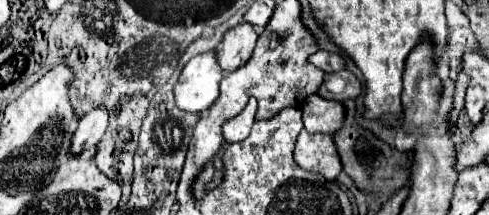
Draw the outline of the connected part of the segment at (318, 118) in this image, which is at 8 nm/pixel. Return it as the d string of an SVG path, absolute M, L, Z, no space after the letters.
M311 95L303 103L303 123L309 133L333 135L345 121L345 105Z

